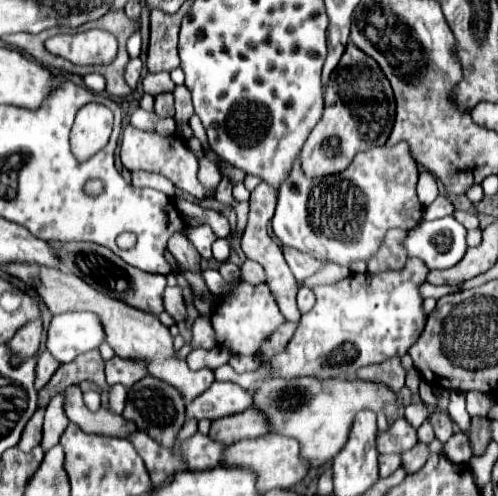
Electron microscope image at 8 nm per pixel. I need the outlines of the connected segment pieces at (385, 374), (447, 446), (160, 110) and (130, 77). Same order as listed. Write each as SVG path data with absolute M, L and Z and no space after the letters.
M389 358L381 364L369 364L355 372L357 378L385 384L389 390L399 392L405 386L405 370L399 364L399 358Z
M455 428L453 436L443 444L443 454L451 460L451 462L457 462L457 464L467 464L473 454L471 454L471 446L467 442L467 436Z
M159 94L155 98L155 114L161 118L167 116L175 116L175 108L173 108L173 94Z
M131 58L129 64L125 66L125 82L135 88L137 82L139 82L139 76L141 76L141 60L139 58Z

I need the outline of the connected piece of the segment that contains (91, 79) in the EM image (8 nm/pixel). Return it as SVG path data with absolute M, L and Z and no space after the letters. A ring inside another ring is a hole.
M87 74L83 80L85 80L85 86L87 86L91 92L100 93L106 88L105 78L99 74Z

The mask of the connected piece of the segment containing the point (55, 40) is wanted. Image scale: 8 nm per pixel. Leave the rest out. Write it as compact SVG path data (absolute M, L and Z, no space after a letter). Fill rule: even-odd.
M103 30L76 34L57 34L45 42L45 48L74 65L108 65L117 55L118 42Z

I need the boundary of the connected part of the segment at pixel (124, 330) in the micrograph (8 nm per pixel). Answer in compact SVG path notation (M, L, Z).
M13 262L7 266L1 266L7 274L13 274L27 286L31 286L37 296L45 302L51 314L61 314L61 312L75 312L75 310L87 310L99 316L105 332L105 342L115 350L117 356L121 358L145 358L149 362L149 374L155 378L161 378L169 384L173 384L177 390L181 390L185 402L191 402L197 398L201 392L205 392L213 382L213 370L211 368L201 368L197 372L189 370L185 360L175 358L173 350L173 338L169 334L169 328L163 326L157 316L147 314L143 310L137 310L125 302L117 302L115 298L109 298L101 292L97 292L93 286L89 286L85 280L77 278L75 274L65 274L59 268L47 268L47 266L37 266L37 264L23 264L23 262Z

